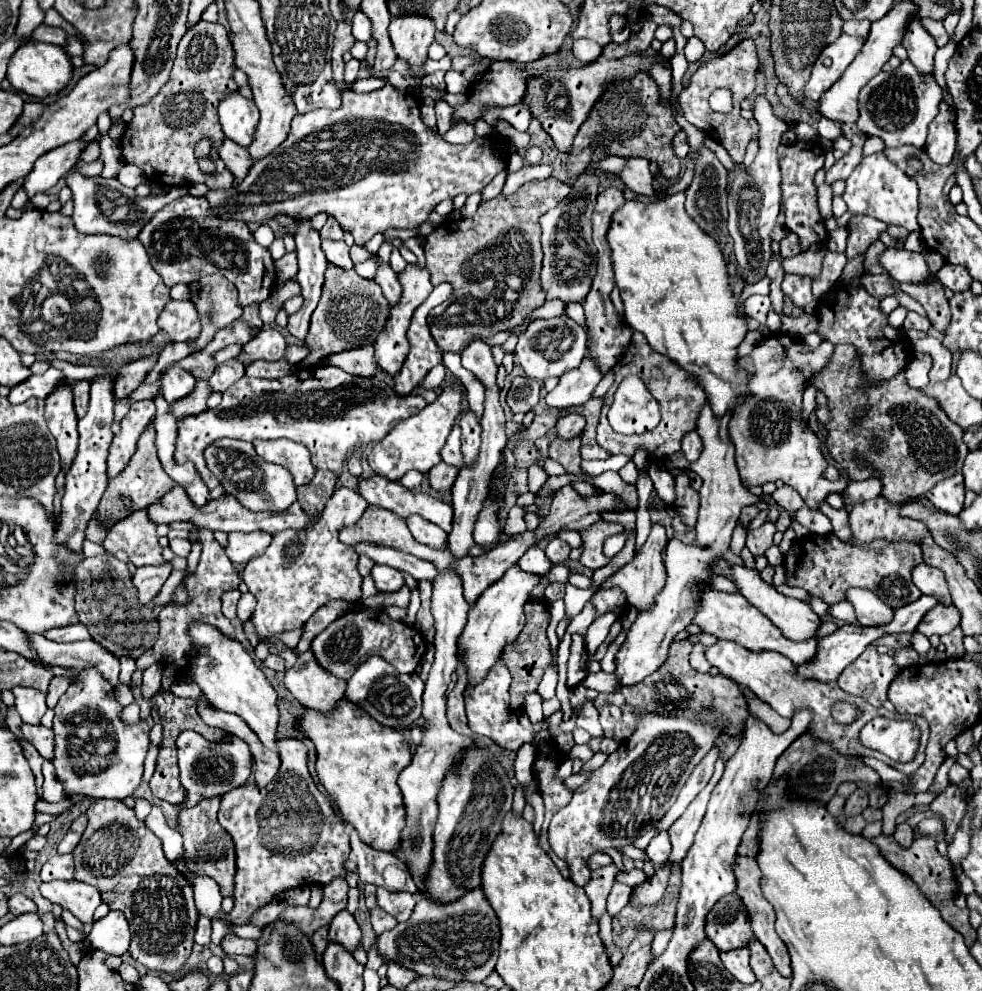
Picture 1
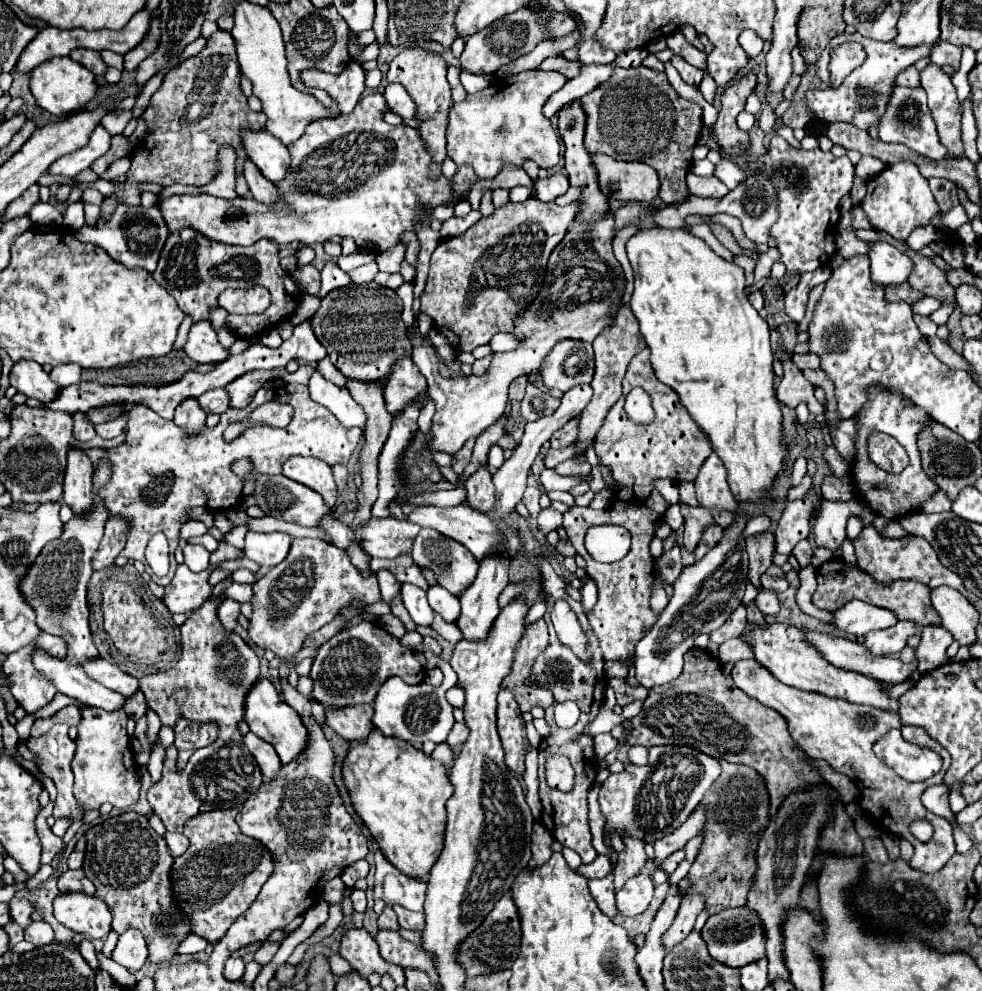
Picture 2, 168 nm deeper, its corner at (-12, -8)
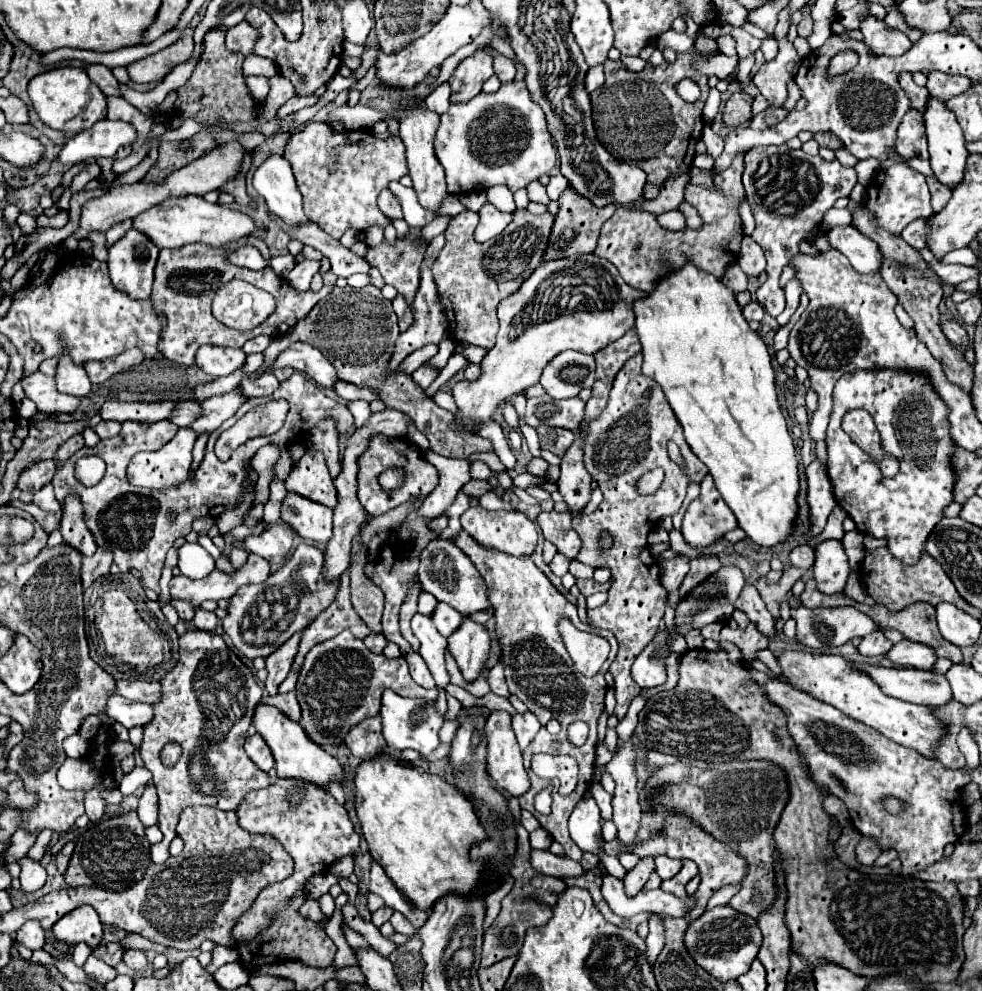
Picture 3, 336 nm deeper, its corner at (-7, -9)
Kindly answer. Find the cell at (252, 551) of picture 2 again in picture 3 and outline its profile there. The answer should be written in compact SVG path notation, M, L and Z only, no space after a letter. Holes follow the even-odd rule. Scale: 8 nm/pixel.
M274 523L262 535L248 537L246 547L270 563L284 563L290 555L294 529L288 523Z

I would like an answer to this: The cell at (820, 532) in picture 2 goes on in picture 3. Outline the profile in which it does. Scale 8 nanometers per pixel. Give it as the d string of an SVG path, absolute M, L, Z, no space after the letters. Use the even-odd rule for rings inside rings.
M828 539L816 545L816 563L812 571L818 591L822 591L824 595L842 593L850 573L848 557L842 543L836 539Z

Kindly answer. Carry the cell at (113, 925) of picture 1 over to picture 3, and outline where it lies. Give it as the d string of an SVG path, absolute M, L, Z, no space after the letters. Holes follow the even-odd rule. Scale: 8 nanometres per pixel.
M126 949L122 961L124 961L130 969L134 969L134 971L144 971L146 965L148 965L146 955L144 955L142 951L138 951L138 949Z

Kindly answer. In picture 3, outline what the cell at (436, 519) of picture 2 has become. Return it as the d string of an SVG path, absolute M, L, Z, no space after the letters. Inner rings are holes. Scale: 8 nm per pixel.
M460 531L456 545L470 557L470 561L476 565L476 569L480 571L480 575L484 577L484 581L488 585L488 595L490 595L490 603L494 607L494 617L496 617L496 637L502 647L502 663L504 663L508 691L512 695L516 695L528 707L528 711L532 711L538 717L538 721L542 723L542 729L550 719L558 719L560 727L562 727L560 733L554 737L548 731L540 731L534 737L534 741L522 751L524 767L528 771L531 787L526 795L520 797L520 807L536 815L540 825L554 837L554 841L558 841L566 849L566 855L570 859L580 861L582 851L568 835L568 817L574 811L576 803L584 797L586 789L592 785L594 757L596 757L596 725L598 725L598 719L604 711L604 695L606 695L604 675L609 671L609 667L616 657L618 642L613 633L608 630L586 627L586 624L579 619L576 607L572 603L568 603L560 591L554 589L554 585L532 563L532 559L510 559L510 555L498 555L496 551L486 551L486 547L478 547L478 543L474 543L474 539L470 539L470 535L466 535L466 531ZM562 617L568 617L574 623L578 623L579 630L589 631L609 642L610 653L595 677L588 679L582 673L576 673L576 667L566 651L566 645L564 645L560 633L558 633L557 624ZM572 721L584 721L590 727L588 741L582 747L572 747L570 743L566 743L566 731ZM552 741L560 743L556 753L570 755L578 761L580 781L578 781L578 787L574 789L574 793L568 797L560 795L555 784L551 792L552 813L540 815L534 809L534 795L538 791L542 791L548 781L541 779L530 769L530 757L536 753L554 753Z

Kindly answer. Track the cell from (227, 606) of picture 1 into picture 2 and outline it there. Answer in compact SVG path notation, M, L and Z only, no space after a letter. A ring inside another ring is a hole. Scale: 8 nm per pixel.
M227 598L227 600L219 606L219 620L223 622L223 626L225 626L227 630L235 630L239 614L241 614L241 604L239 604L237 600Z

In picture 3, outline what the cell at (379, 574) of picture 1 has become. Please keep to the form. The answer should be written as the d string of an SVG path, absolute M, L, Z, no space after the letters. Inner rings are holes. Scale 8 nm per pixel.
M416 613L412 619L412 631L420 641L420 657L424 659L428 671L432 673L436 687L446 689L446 685L450 683L450 675L446 671L446 637L442 637L438 633L438 629L434 627L432 619L426 615Z

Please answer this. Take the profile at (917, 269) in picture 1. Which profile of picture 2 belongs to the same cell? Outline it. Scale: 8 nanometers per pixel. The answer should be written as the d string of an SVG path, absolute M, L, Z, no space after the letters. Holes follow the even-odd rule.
M875 242L869 250L871 280L879 286L899 286L909 280L913 260L887 242Z

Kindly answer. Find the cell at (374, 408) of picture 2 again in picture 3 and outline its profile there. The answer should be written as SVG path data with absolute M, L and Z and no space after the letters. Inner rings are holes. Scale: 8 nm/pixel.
M356 537L354 539L354 555L352 555L352 563L350 563L352 605L372 633L382 633L380 617L382 617L384 599L382 599L382 591L378 591L378 587L374 587L374 583L370 583L368 575L364 575L364 569L362 569L364 561L366 561L364 555L366 553L362 551L358 537Z

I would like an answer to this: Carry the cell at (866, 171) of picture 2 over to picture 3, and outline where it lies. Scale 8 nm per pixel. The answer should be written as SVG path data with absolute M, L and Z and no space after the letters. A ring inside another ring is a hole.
M876 159L858 161L854 169L856 169L856 173L858 173L858 183L860 183L860 185L868 185L868 183L874 179L876 171L880 169L880 163L878 163Z

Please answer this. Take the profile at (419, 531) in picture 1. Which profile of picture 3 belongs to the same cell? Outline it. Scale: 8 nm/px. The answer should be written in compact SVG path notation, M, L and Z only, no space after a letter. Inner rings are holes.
M446 541L430 543L430 547L422 551L418 575L420 575L420 583L424 591L432 593L440 603L450 605L460 613L474 613L474 611L490 609L490 601L488 601L488 593L486 593L482 575L470 563L470 559L462 555L462 551L454 543L446 543Z

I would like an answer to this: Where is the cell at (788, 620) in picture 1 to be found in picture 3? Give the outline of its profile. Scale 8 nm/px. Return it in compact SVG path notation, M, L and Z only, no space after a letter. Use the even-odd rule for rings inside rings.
M854 665L866 671L886 695L924 705L924 707L942 707L952 701L952 689L944 675L934 675L930 671L910 669L910 667L872 667L872 665Z

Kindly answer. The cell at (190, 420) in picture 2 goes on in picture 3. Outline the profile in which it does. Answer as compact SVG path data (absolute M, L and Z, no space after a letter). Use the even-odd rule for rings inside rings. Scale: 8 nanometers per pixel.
M180 429L176 437L158 451L138 453L128 465L128 481L136 487L164 491L184 483L192 463L192 447L196 435L190 429Z

